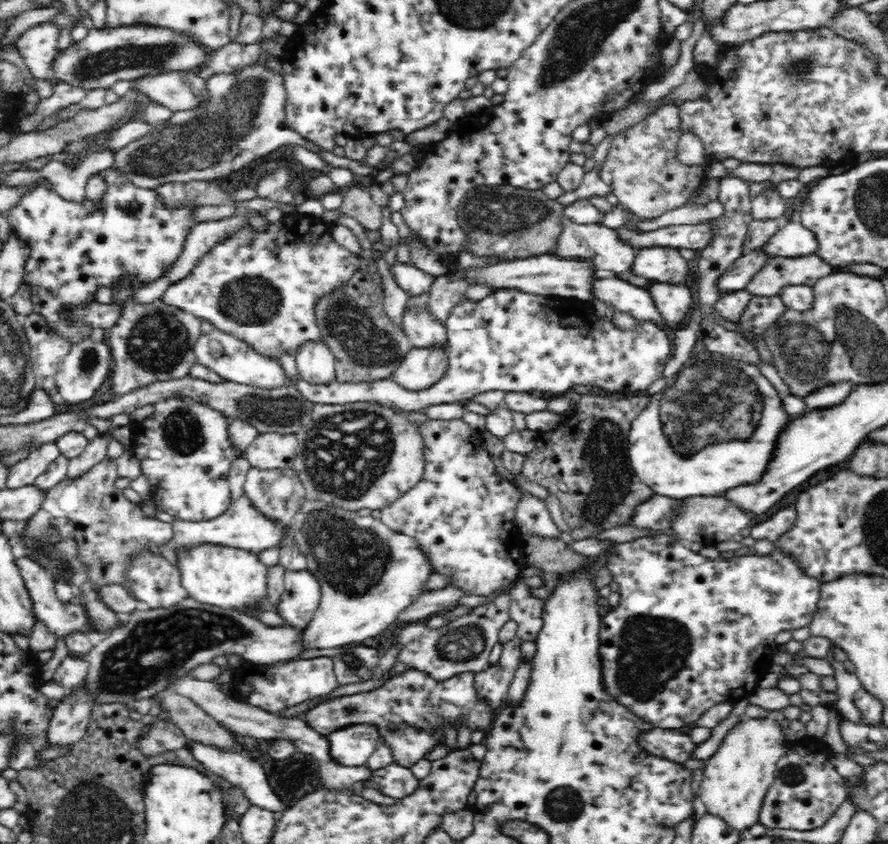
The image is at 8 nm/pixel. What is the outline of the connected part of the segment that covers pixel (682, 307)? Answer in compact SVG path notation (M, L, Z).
M649 281L645 289L665 322L679 327L686 324L685 314L692 304L689 285Z

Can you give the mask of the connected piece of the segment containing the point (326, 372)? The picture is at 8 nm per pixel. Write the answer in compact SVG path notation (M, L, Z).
M304 340L295 352L296 368L310 382L328 382L335 378L337 361L332 350L320 340Z

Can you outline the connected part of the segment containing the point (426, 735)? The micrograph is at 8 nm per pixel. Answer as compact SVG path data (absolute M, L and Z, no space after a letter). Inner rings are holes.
M392 666L388 678L378 688L328 698L308 710L304 720L327 735L346 725L372 726L378 731L382 744L390 749L393 762L404 767L428 759L444 744L444 732L448 728L456 732L465 729L470 733L491 728L495 708L492 700L481 696L477 690L474 671L460 671L450 678L432 679L416 669L394 670L396 667Z

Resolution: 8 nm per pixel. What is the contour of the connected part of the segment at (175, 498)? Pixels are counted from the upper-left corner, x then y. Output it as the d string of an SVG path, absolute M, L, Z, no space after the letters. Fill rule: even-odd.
M170 393L154 401L153 405L152 414L142 420L140 433L134 435L131 447L149 480L151 496L157 500L159 509L174 516L176 521L200 522L220 516L232 500L228 472L232 460L237 457L227 436L225 415L198 397L180 393Z

